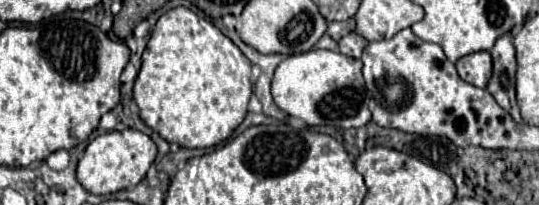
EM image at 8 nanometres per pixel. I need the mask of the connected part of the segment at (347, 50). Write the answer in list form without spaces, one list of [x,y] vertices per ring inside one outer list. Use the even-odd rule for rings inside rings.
[[[350,32],[348,36],[344,36],[344,38],[338,42],[338,50],[340,50],[342,54],[346,54],[346,56],[360,58],[362,50],[366,48],[366,44],[368,44],[368,40],[366,40],[366,38],[358,36],[356,32]]]

